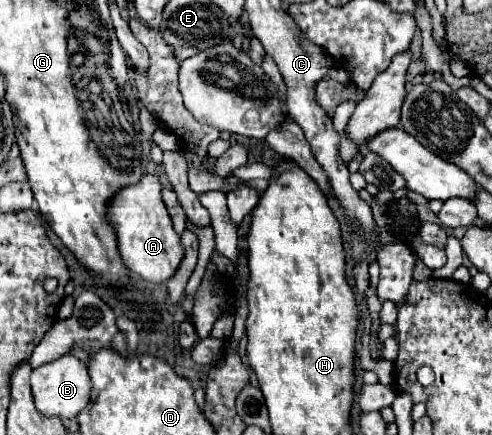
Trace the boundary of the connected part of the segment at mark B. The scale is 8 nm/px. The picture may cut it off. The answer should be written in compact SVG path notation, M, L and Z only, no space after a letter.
M65 354L53 362L47 362L47 364L41 364L39 368L35 368L31 372L31 388L33 388L35 406L43 416L73 418L91 400L91 380L89 380L87 366L73 354Z

